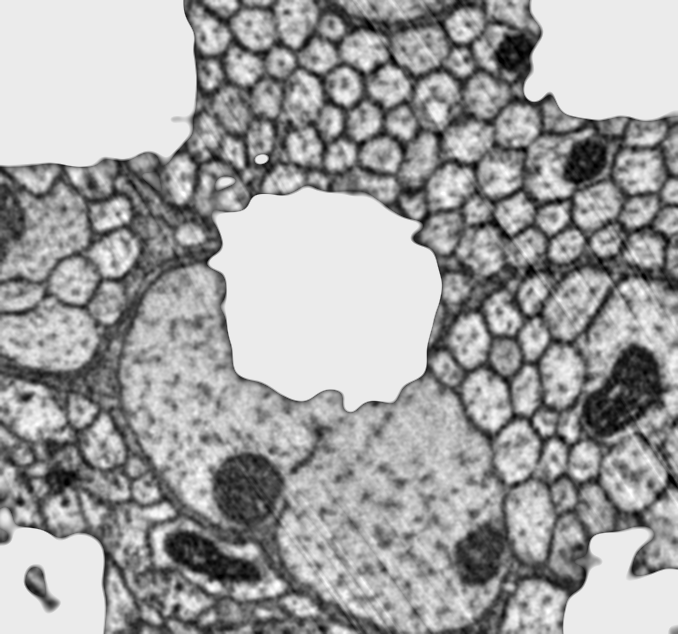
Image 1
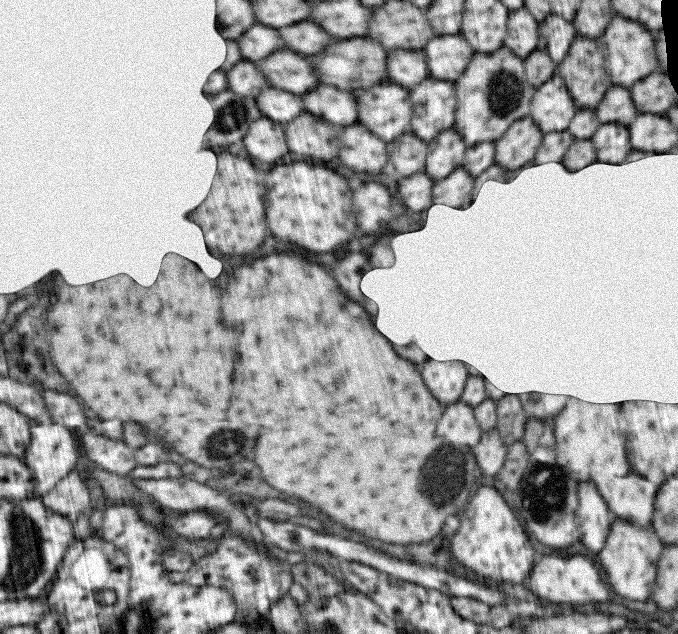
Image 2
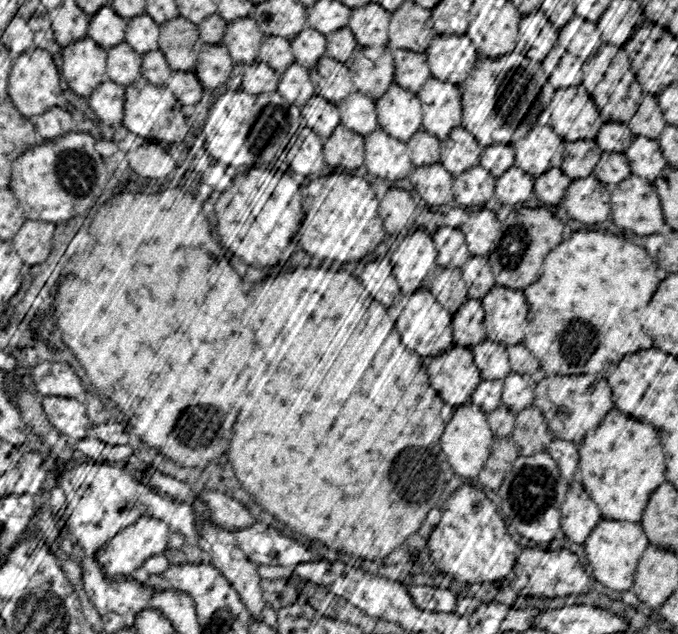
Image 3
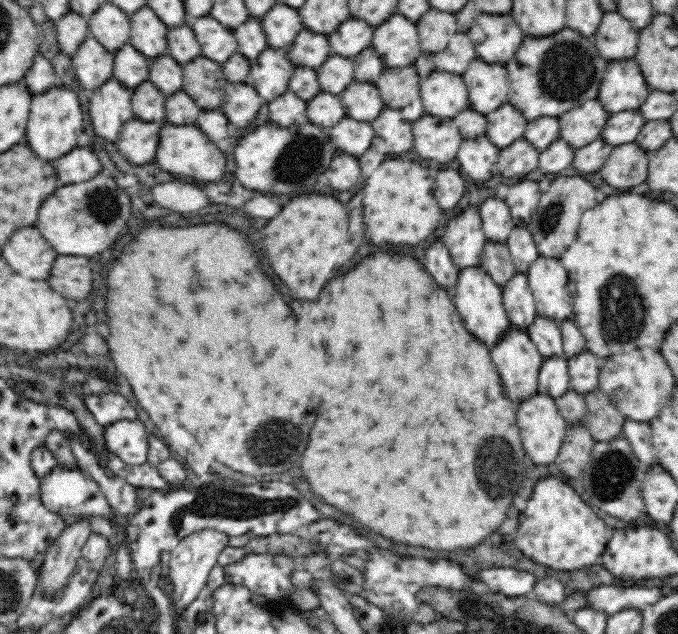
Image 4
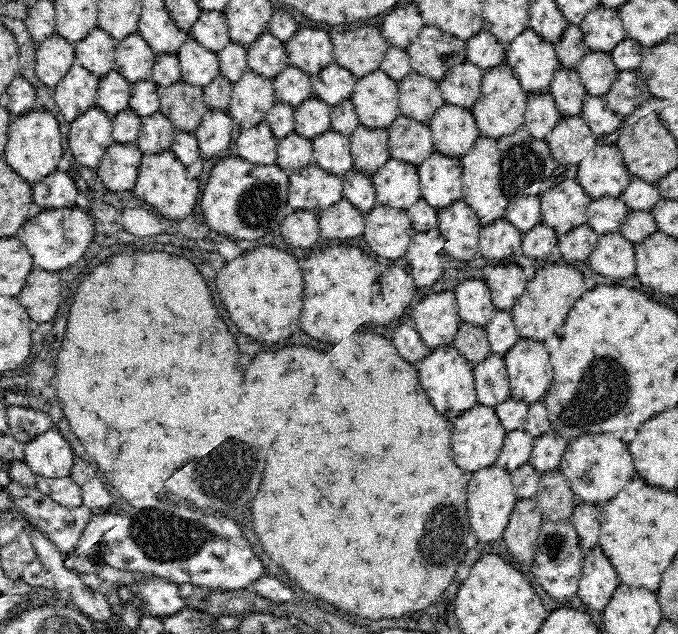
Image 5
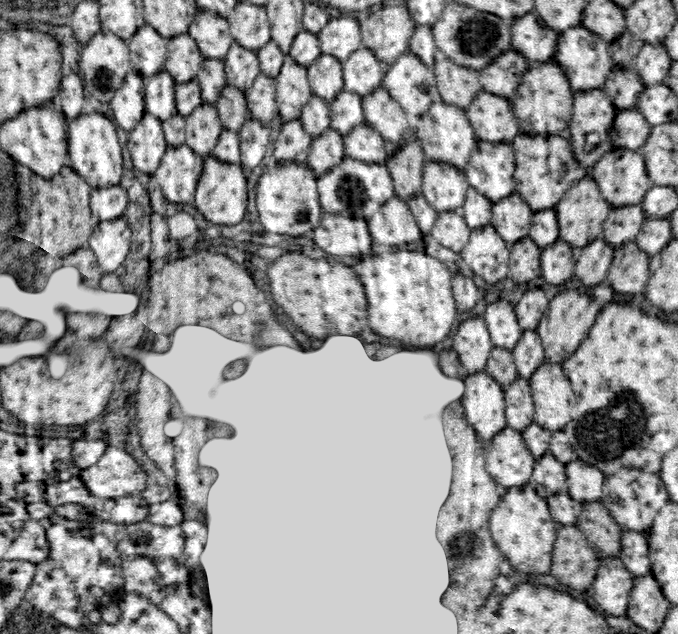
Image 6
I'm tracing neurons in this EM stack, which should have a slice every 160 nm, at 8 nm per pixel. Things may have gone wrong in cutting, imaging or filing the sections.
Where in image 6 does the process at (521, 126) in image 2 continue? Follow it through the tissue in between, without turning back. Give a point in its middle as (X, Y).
(582, 215)

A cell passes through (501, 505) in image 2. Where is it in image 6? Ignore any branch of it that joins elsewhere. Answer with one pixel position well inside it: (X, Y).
(557, 633)

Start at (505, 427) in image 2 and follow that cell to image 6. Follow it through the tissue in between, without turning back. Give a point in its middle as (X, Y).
(603, 532)

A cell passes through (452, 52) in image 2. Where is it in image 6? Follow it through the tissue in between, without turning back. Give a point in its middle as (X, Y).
(492, 119)

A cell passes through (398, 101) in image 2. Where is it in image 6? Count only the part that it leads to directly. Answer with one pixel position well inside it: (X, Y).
(446, 188)

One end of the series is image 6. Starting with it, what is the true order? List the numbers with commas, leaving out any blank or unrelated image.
6, 1, 5, 4, 3, 2

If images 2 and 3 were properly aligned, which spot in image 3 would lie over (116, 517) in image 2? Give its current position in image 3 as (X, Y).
(76, 491)

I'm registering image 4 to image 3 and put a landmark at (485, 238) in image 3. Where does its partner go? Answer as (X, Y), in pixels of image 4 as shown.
(527, 200)

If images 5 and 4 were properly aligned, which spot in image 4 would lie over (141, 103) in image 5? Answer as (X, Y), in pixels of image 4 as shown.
(163, 87)

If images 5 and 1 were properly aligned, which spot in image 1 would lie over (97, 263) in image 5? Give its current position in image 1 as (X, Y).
(155, 270)

